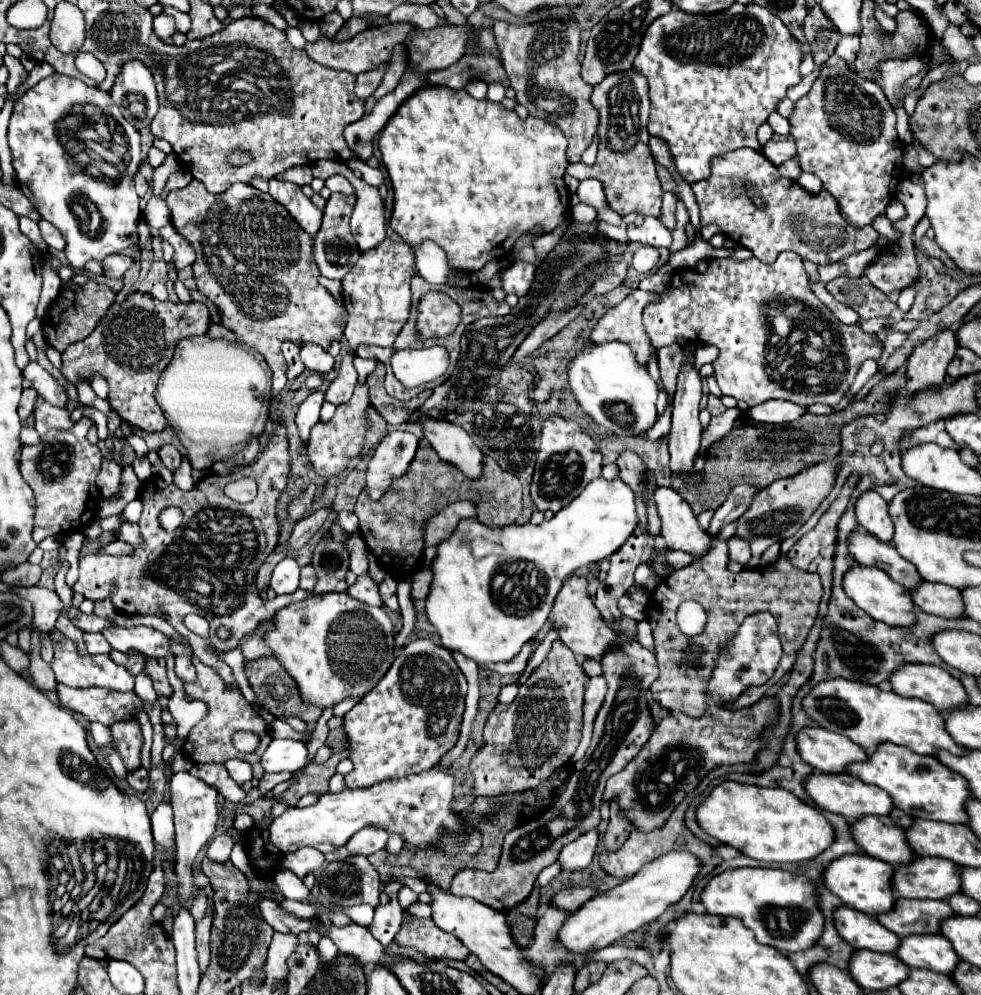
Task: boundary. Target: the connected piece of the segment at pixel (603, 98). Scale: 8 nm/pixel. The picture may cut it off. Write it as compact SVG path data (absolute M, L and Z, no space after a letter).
M617 72L613 76L607 76L601 84L593 88L591 104L599 112L599 154L597 162L593 166L587 166L583 162L568 163L566 174L577 180L597 178L605 184L605 196L607 206L617 212L621 218L637 212L641 216L661 216L661 184L655 172L655 162L649 150L649 132L647 132L647 120L649 120L649 86L647 80L635 72Z

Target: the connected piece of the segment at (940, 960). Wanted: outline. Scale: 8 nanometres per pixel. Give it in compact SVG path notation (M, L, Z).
M923 934L923 936L907 936L901 940L901 948L897 956L909 968L925 968L937 974L951 974L957 964L959 956L953 952L949 940L941 934Z

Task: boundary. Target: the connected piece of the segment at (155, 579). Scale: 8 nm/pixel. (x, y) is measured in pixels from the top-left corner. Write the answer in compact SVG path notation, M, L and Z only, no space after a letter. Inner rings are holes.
M279 420L277 426L269 432L269 442L259 458L251 464L241 466L227 476L205 476L193 490L183 492L175 484L165 484L163 478L151 476L143 482L141 500L143 514L139 518L141 526L141 544L133 546L131 556L101 556L89 554L79 562L79 580L73 586L73 592L83 594L87 600L97 602L105 600L113 592L111 602L119 614L125 616L161 616L165 618L179 634L183 634L193 646L193 654L207 666L215 668L227 684L235 684L231 668L219 658L219 654L209 654L209 648L219 652L229 652L239 646L239 640L257 628L261 620L273 620L275 614L297 602L305 600L309 594L297 590L289 598L261 600L255 576L265 558L273 552L279 542L279 518L277 518L277 500L285 492L289 482L291 458L287 430ZM253 476L259 484L257 498L249 504L239 504L223 494L225 484L241 478ZM167 506L177 506L183 512L183 522L175 532L165 532L159 526L159 512ZM185 614L199 614L209 622L209 638L201 638L189 632L183 624ZM219 626L231 628L233 636L227 642L221 642L215 636Z

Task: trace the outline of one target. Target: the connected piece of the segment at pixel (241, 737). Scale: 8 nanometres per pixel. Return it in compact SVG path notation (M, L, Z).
M235 732L233 738L231 738L231 742L233 742L233 746L238 751L250 753L256 750L259 738L253 732Z

